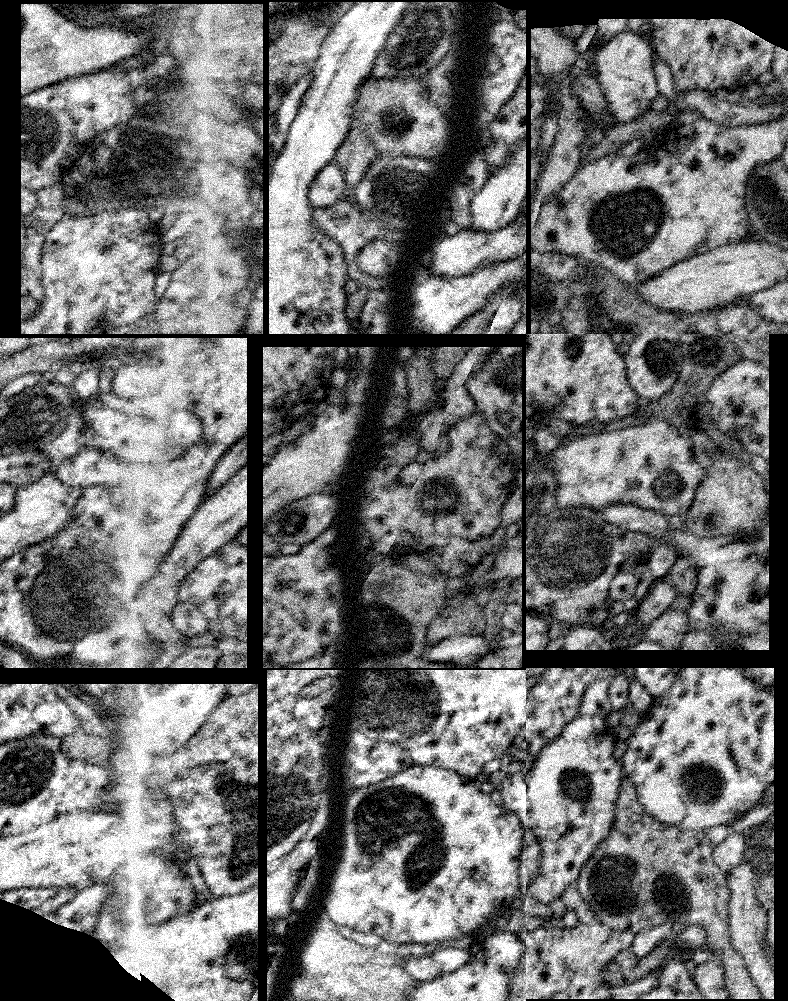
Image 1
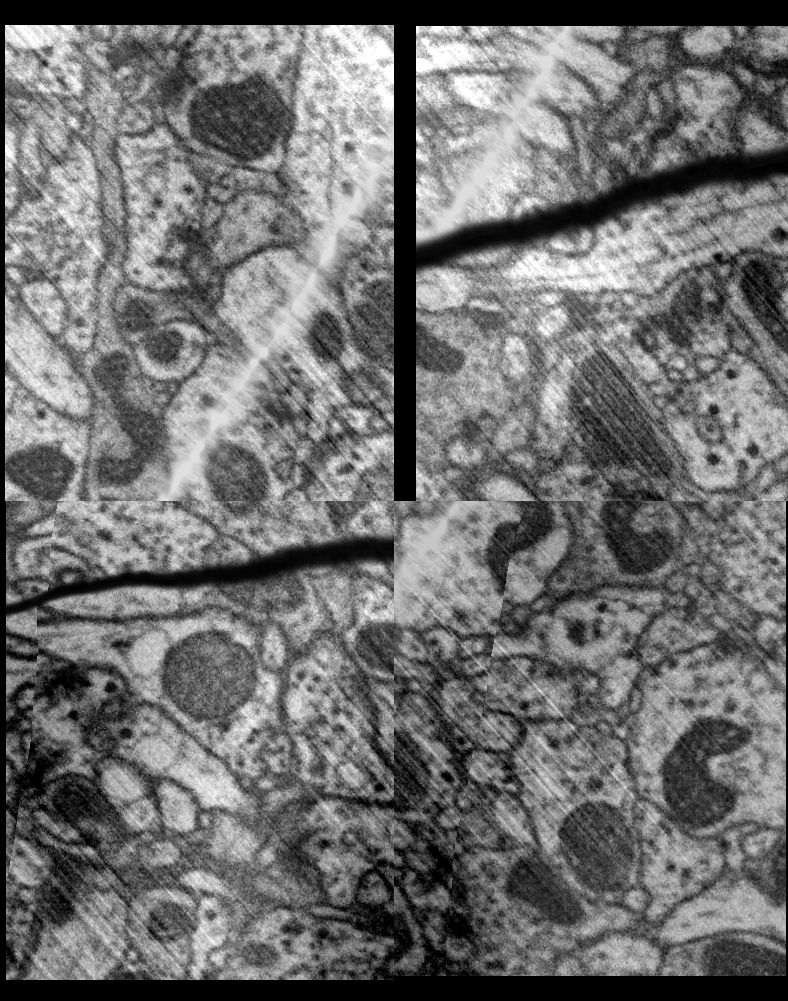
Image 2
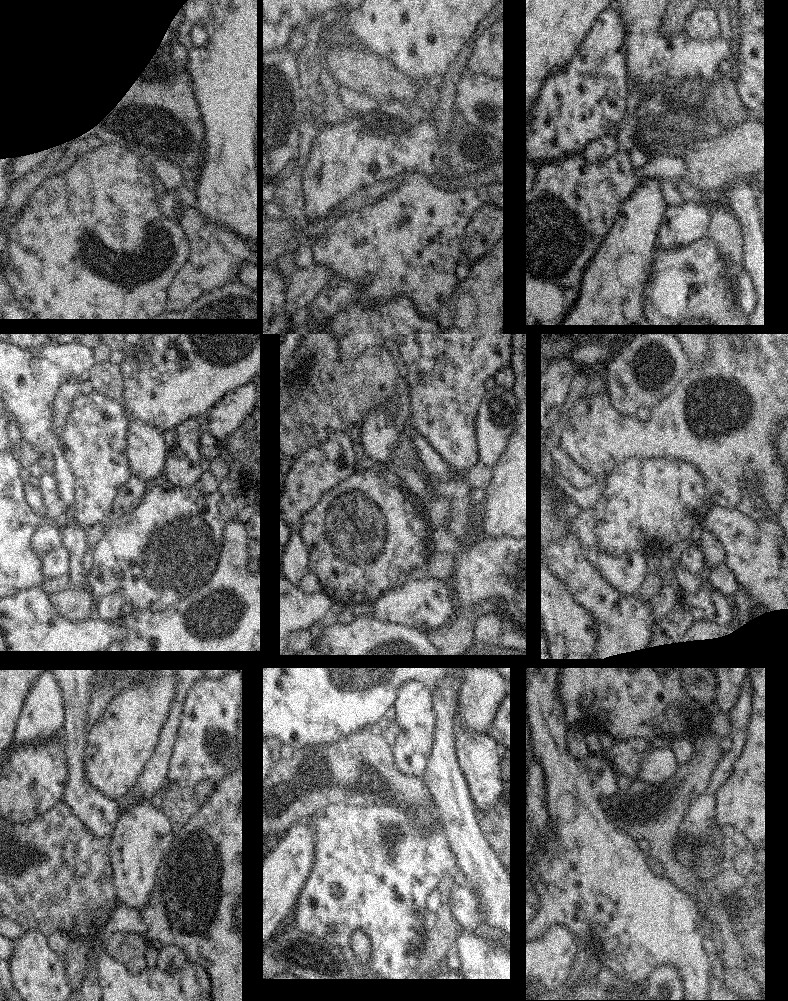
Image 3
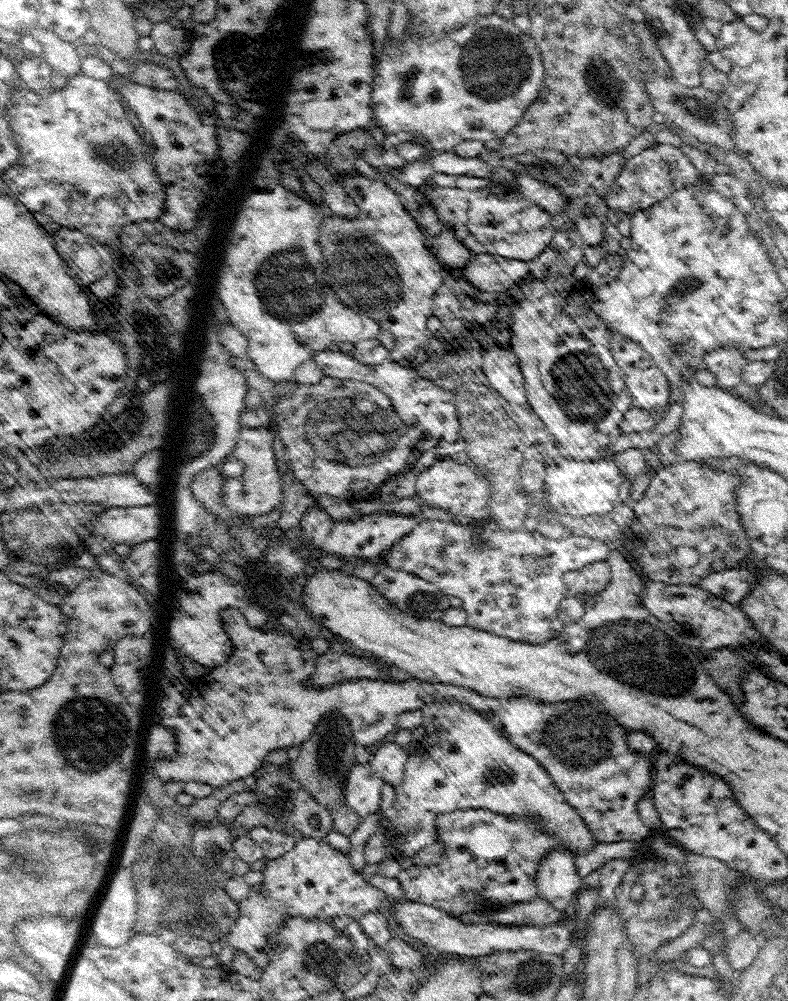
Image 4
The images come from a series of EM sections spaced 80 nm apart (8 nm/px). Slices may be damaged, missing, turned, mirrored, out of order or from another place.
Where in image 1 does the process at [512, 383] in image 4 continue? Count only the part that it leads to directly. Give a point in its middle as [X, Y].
[467, 651]

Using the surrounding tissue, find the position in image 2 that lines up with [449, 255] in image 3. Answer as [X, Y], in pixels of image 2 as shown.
[36, 264]

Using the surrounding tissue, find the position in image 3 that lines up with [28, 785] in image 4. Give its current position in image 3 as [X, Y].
[784, 449]

